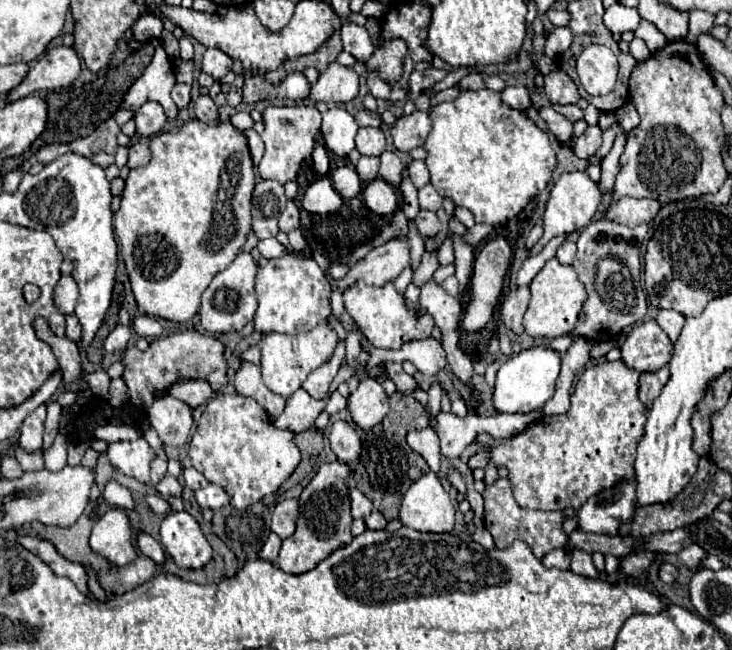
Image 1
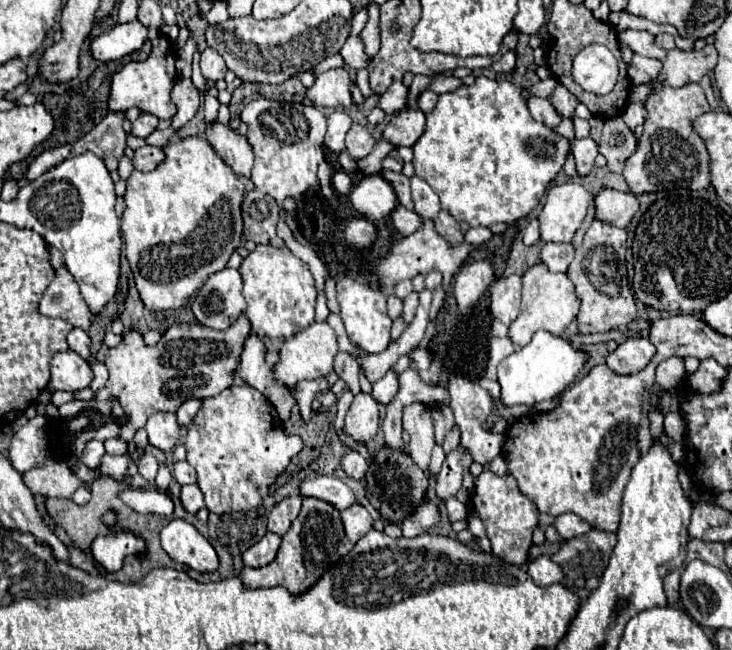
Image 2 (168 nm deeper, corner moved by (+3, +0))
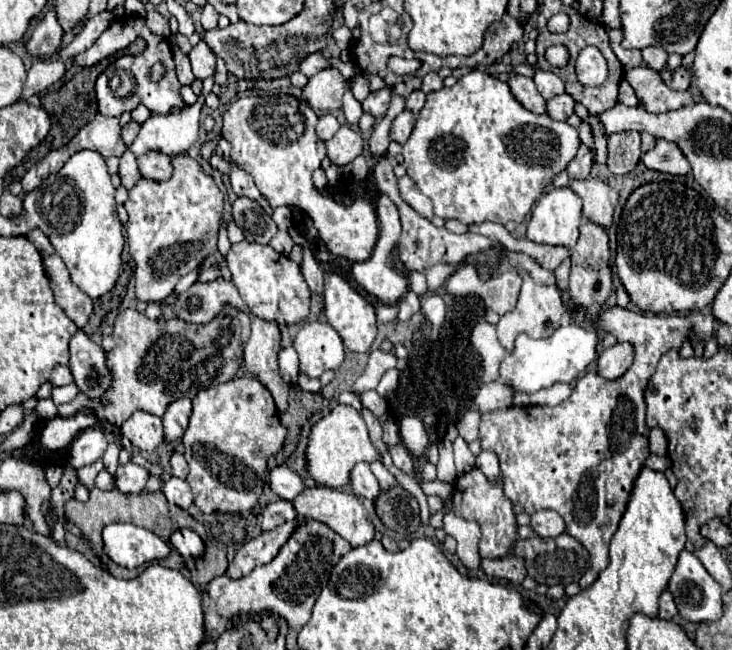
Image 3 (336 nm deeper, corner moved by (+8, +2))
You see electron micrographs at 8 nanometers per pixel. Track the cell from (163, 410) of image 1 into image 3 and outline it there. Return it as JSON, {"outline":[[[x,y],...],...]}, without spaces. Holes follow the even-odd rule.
{"outline":[[[134,411],[132,417],[122,425],[122,433],[140,451],[154,451],[164,441],[162,419],[146,411]]]}

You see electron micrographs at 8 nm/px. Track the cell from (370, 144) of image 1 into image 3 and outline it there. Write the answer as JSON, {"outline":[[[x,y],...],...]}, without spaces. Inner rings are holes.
{"outline":[[[350,125],[340,127],[338,133],[330,141],[326,141],[328,159],[336,165],[348,165],[350,161],[354,161],[362,153],[362,147],[364,141],[360,133]]]}

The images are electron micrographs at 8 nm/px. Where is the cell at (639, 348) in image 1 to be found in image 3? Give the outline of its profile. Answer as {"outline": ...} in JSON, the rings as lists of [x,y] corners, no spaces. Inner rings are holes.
{"outline":[[[616,343],[604,349],[598,357],[598,375],[604,379],[618,379],[628,371],[634,361],[634,347],[630,343]]]}

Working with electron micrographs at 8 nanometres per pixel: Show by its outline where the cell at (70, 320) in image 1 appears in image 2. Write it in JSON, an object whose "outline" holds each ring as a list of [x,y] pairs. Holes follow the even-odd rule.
{"outline":[[[73,327],[71,333],[67,335],[67,343],[69,343],[69,349],[73,349],[75,353],[79,353],[85,361],[93,361],[93,355],[89,353],[89,335],[87,331],[79,329],[79,327]]]}

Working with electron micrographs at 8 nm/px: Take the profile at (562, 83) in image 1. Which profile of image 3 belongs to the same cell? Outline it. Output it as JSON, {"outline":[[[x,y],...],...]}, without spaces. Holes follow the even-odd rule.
{"outline":[[[562,93],[562,95],[556,95],[546,101],[546,113],[552,119],[566,121],[574,113],[574,105],[576,105],[576,101],[568,93]]]}

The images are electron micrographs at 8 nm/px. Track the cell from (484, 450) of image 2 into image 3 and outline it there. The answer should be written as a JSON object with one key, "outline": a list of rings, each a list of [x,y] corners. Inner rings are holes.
{"outline":[[[492,381],[484,387],[480,387],[480,391],[474,397],[472,405],[478,407],[480,413],[486,413],[486,411],[510,407],[514,395],[516,395],[516,391],[510,385],[506,385],[504,381]]]}

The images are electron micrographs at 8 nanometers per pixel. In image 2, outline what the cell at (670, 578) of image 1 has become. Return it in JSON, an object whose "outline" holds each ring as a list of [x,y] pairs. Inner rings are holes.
{"outline":[[[677,569],[669,571],[663,579],[663,585],[665,585],[665,595],[667,595],[667,601],[669,605],[675,605],[677,599],[679,599],[679,577],[681,573]]]}

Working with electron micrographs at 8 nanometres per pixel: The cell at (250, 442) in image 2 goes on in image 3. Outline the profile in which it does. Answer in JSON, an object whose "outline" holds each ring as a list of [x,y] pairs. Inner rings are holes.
{"outline":[[[240,377],[200,391],[192,399],[192,405],[194,409],[190,415],[190,425],[182,437],[182,443],[186,447],[184,451],[186,461],[190,465],[190,473],[186,481],[192,487],[194,505],[202,513],[216,513],[216,511],[240,513],[252,509],[258,503],[258,497],[266,485],[266,477],[268,477],[266,461],[270,455],[282,449],[284,439],[288,435],[288,429],[280,423],[278,409],[274,405],[270,391],[256,377]]]}

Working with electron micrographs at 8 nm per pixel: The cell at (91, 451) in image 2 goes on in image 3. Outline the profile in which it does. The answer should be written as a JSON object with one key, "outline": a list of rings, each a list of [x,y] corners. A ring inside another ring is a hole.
{"outline":[[[86,429],[82,431],[72,447],[70,447],[70,465],[74,469],[82,469],[94,461],[98,461],[108,447],[108,441],[100,429]]]}

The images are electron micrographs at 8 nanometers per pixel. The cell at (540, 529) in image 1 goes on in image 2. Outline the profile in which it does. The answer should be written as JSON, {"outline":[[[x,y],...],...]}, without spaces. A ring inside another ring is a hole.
{"outline":[[[483,471],[475,479],[475,493],[473,493],[473,509],[481,517],[487,537],[491,541],[493,553],[509,563],[525,565],[529,561],[529,549],[533,545],[533,531],[539,525],[539,511],[533,501],[529,501],[517,489],[517,483],[511,475],[495,475],[491,471]]]}

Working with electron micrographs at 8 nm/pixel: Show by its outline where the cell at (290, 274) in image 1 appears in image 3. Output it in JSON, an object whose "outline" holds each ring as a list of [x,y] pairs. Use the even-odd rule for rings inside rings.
{"outline":[[[240,241],[230,247],[226,263],[232,273],[232,283],[246,301],[252,315],[266,321],[278,321],[280,327],[306,319],[310,311],[310,289],[300,273],[300,267],[294,261],[276,253],[270,245]]]}

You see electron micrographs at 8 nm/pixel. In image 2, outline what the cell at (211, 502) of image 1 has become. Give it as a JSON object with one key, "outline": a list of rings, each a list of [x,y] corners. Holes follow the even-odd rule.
{"outline":[[[199,485],[181,487],[181,503],[189,513],[197,513],[199,509],[203,509],[205,501],[203,501],[203,493],[201,493]]]}

